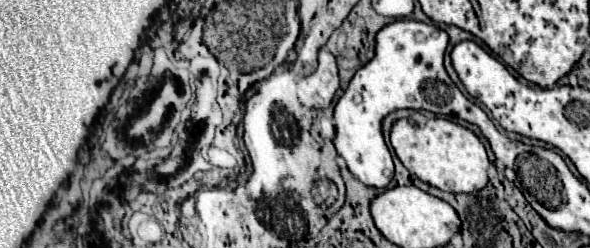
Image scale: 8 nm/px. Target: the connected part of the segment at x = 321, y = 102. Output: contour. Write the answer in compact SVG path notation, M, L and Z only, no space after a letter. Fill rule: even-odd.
M320 47L318 69L298 83L298 97L306 107L324 109L334 99L336 89L338 89L338 67L334 55L326 47Z

